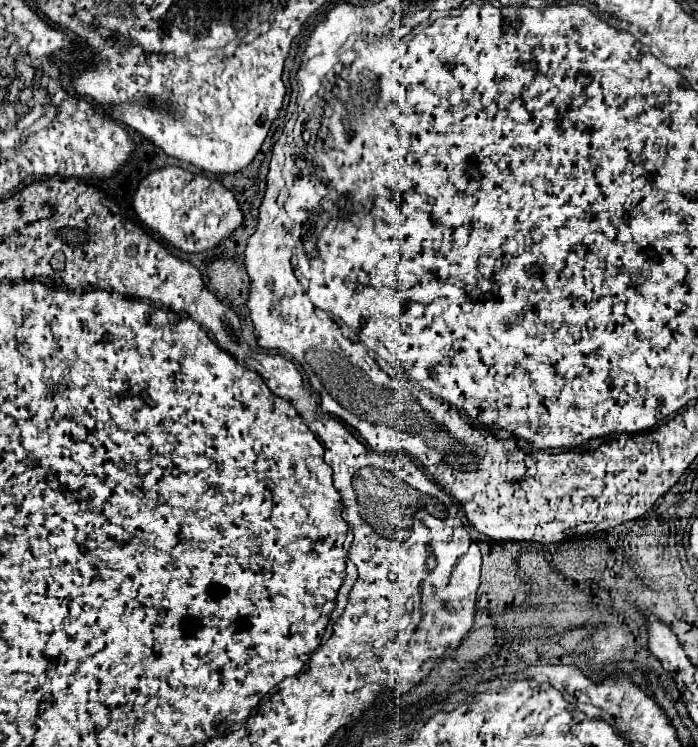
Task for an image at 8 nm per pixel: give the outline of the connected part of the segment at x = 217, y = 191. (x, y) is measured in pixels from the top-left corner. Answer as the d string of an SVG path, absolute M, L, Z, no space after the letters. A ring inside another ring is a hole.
M167 166L167 168L155 170L149 176L145 176L139 182L137 192L133 194L133 208L139 220L147 228L151 228L153 232L159 232L171 246L183 252L205 252L217 246L243 222L243 212L239 210L239 204L231 190L227 190L219 180L213 180L213 186L211 186L211 180L205 174L193 174L179 166Z

